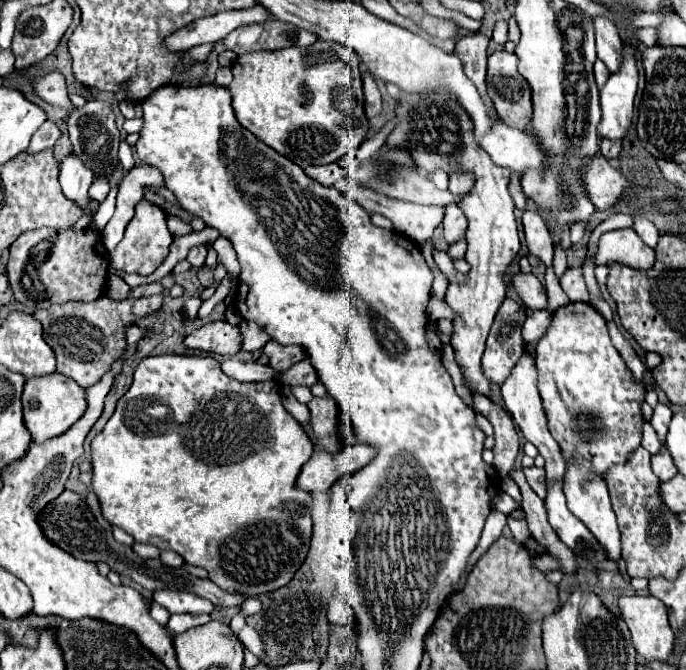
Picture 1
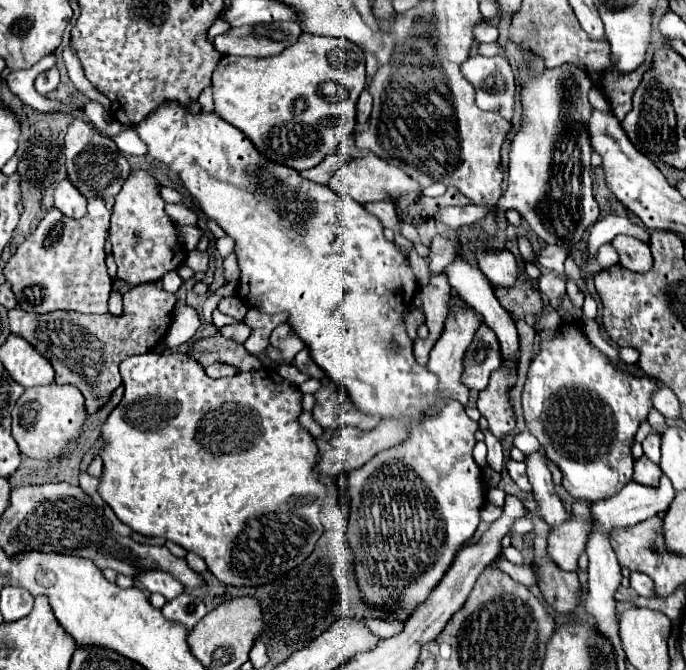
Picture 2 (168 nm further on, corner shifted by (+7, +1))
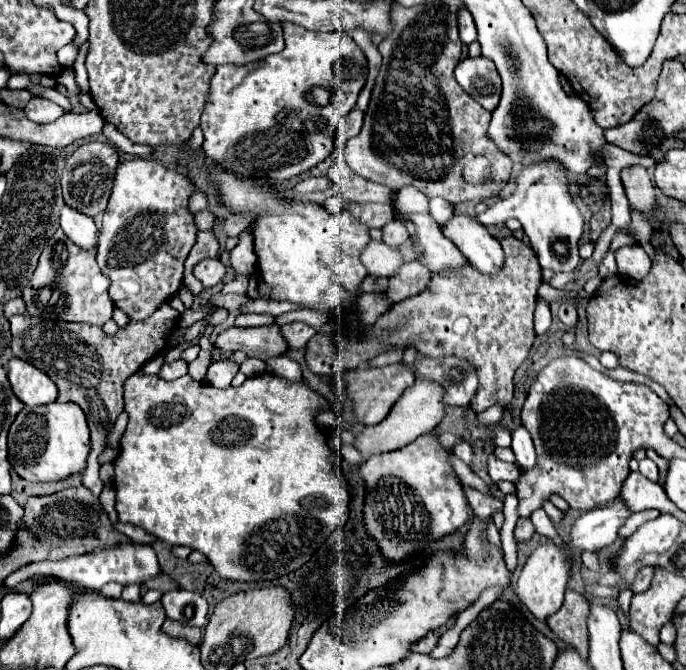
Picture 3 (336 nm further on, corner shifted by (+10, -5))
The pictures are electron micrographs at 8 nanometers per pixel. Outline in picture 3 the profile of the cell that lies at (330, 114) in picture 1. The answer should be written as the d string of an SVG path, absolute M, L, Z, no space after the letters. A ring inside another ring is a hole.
M281 24L285 48L281 54L245 66L219 66L211 80L209 102L201 116L207 160L241 178L289 180L323 162L331 150L337 126L347 118L367 80L367 58L345 32L311 32L299 24Z

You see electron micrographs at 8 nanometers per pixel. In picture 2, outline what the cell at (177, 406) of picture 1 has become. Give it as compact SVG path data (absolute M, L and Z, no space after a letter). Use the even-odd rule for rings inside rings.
M148 352L140 356L130 356L120 364L120 374L124 380L124 396L120 404L112 410L112 414L102 424L102 448L100 458L104 462L98 494L102 500L112 508L112 512L118 516L120 522L130 526L134 532L144 536L162 536L178 546L182 546L188 552L198 554L208 570L222 582L230 586L260 586L276 580L284 572L298 566L308 554L314 550L316 540L322 534L322 524L318 520L320 504L326 496L324 484L318 482L312 468L316 464L318 448L310 436L308 430L304 430L298 422L298 416L302 412L300 404L300 390L280 378L280 374L274 368L264 368L258 372L240 372L230 378L210 378L204 372L204 366L196 362L186 352Z

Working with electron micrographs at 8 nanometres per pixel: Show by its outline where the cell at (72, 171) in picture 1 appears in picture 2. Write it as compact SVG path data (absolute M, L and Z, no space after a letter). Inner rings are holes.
M64 178L54 192L54 206L70 218L82 218L86 214L86 198L72 186L70 178Z

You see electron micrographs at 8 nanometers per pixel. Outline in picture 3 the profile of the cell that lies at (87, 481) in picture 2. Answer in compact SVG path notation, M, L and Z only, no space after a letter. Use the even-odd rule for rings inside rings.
M163 304L147 320L129 322L129 326L121 328L115 336L103 334L103 330L99 326L57 322L57 320L41 320L41 318L35 318L35 316L29 316L29 314L13 316L13 318L9 318L9 322L11 322L11 334L13 334L13 340L11 340L13 356L21 358L25 362L31 362L35 368L49 374L51 380L59 388L59 398L57 400L59 402L75 402L83 410L83 414L87 416L89 430L91 430L91 454L87 458L87 468L83 472L83 486L89 488L95 496L99 496L101 490L103 490L103 482L99 478L99 468L101 468L99 454L103 454L103 450L107 448L107 436L113 430L113 424L115 424L117 416L123 412L123 384L133 372L139 372L141 366L147 360L151 360L153 356L161 354L167 348L169 338L177 328L179 312L173 310L169 304Z

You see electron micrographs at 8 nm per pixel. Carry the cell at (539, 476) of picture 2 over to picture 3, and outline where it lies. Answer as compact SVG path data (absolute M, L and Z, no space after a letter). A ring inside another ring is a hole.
M517 426L513 430L513 444L511 444L515 456L517 456L517 464L521 470L529 470L535 466L535 448L533 448L533 442L531 442L531 436L529 436L529 430L525 426Z

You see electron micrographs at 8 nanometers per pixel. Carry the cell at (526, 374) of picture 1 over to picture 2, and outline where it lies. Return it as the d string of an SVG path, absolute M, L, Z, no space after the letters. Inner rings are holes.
M456 258L456 260L452 262L452 266L448 266L444 272L446 272L446 276L448 276L448 282L450 282L452 290L454 290L460 298L464 298L466 304L476 306L476 310L482 314L484 322L486 322L492 330L496 330L496 336L498 336L500 348L502 348L504 366L508 366L514 374L518 374L518 364L520 364L520 356L518 356L518 352L520 352L518 332L516 332L516 326L514 326L512 316L508 314L508 310L504 310L504 308L500 306L498 298L494 296L494 290L492 290L492 284L488 282L488 278L484 278L484 274L482 274L476 266L472 266L472 264L466 262L466 260L460 260L460 258Z

